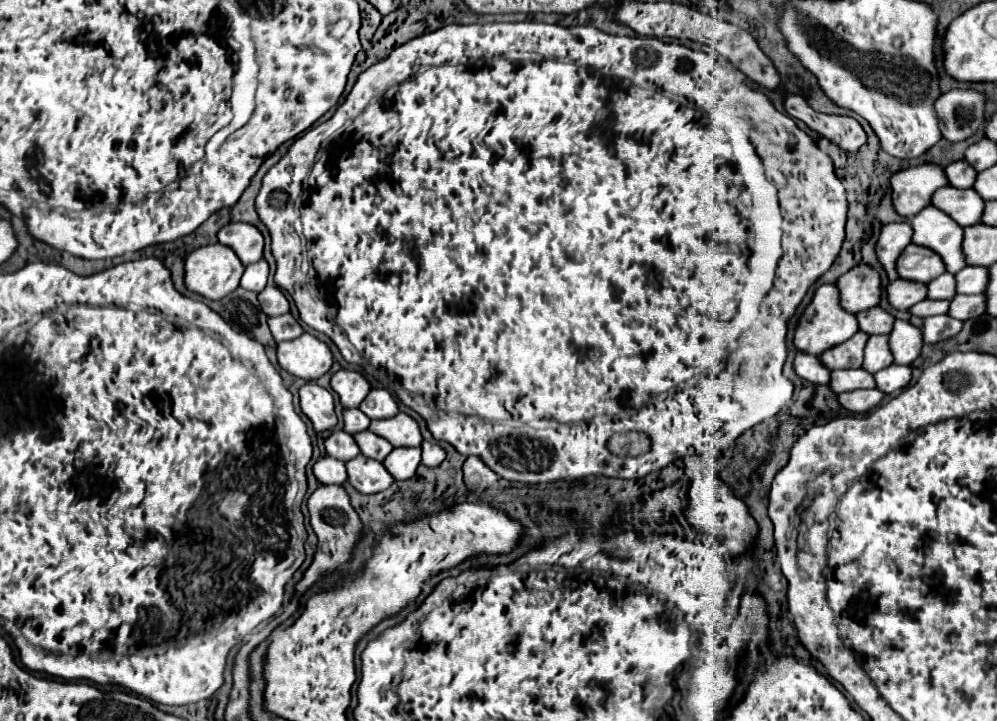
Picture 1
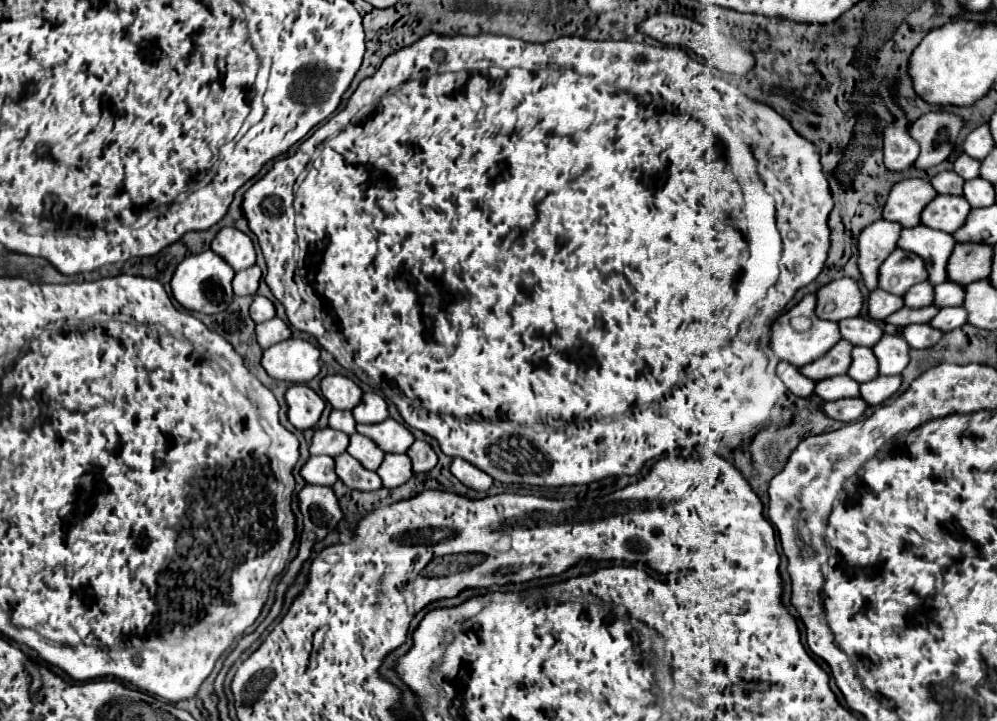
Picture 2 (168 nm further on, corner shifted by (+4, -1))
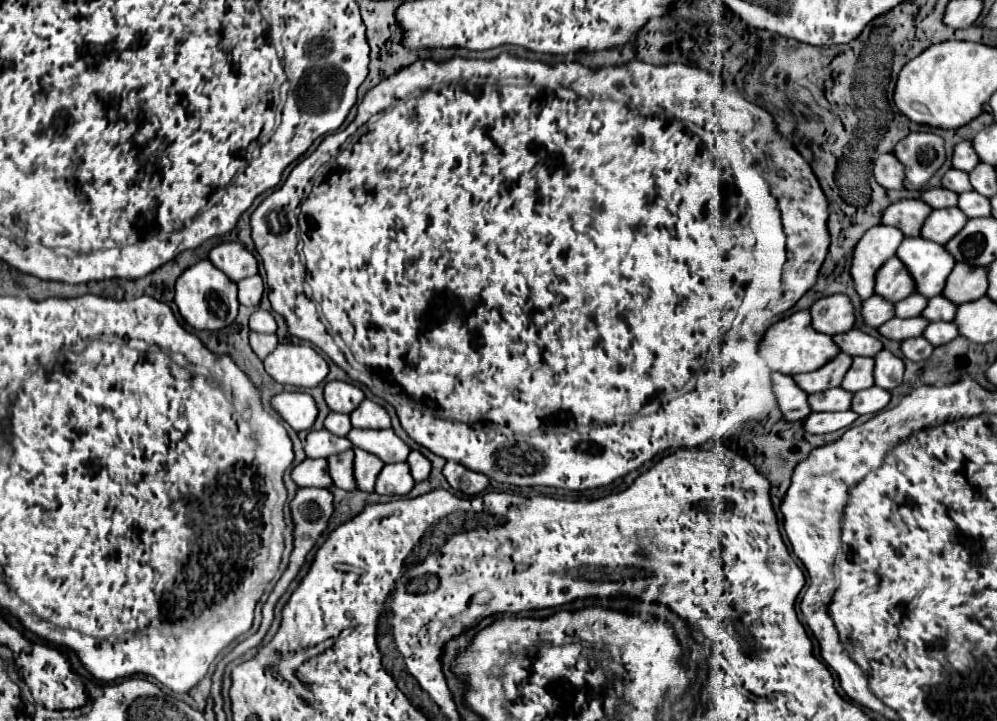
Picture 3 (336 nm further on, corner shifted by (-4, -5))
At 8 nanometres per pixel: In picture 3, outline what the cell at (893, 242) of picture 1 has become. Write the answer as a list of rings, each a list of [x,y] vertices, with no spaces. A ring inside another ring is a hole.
[[[876,225],[864,233],[864,237],[856,243],[852,251],[852,267],[850,275],[854,281],[854,289],[860,299],[868,299],[874,295],[874,275],[890,257],[896,255],[900,241],[904,239],[902,231],[888,225]]]

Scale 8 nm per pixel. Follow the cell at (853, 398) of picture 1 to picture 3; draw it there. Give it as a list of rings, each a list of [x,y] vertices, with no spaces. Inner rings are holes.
[[[840,411],[840,413],[810,413],[804,421],[802,427],[804,431],[812,433],[812,435],[822,435],[822,433],[832,433],[838,429],[844,429],[848,425],[852,425],[852,421],[858,415],[852,411]]]

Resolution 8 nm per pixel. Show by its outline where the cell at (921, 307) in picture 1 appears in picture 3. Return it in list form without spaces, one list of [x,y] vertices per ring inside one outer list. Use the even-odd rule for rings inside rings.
[[[892,317],[888,323],[878,327],[878,333],[886,339],[892,339],[892,341],[904,341],[908,337],[922,335],[926,325],[928,325],[928,321],[924,317],[912,317],[912,319]]]

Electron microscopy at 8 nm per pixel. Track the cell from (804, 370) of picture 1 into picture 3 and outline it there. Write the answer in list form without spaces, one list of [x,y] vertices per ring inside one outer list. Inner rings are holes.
[[[772,373],[772,393],[784,421],[802,421],[806,415],[810,415],[810,407],[806,401],[808,395],[800,391],[800,387],[792,381],[790,375]]]

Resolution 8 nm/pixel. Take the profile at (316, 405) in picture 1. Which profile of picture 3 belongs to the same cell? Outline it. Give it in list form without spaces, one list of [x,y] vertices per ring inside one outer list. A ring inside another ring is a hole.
[[[282,391],[270,399],[272,409],[294,429],[306,431],[314,425],[318,409],[314,399],[302,391]]]

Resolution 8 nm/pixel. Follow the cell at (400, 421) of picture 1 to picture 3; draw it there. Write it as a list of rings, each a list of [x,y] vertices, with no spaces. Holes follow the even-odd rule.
[[[352,429],[346,437],[354,443],[354,447],[376,455],[384,463],[406,461],[410,453],[408,445],[392,429],[382,429],[382,431]]]

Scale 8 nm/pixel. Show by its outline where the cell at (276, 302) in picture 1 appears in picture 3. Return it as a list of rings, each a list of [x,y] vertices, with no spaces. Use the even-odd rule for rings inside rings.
[[[256,309],[250,315],[248,327],[250,327],[250,331],[256,331],[256,333],[274,333],[276,331],[276,321],[274,321],[274,317],[268,311]]]

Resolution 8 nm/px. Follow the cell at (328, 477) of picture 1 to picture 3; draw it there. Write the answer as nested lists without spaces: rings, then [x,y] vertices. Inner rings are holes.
[[[304,459],[290,473],[298,487],[330,487],[332,479],[328,475],[326,459]]]

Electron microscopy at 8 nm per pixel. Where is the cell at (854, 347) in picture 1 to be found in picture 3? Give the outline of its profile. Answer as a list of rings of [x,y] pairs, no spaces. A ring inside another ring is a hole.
[[[838,353],[824,367],[820,367],[816,371],[810,371],[810,373],[794,375],[796,385],[806,393],[818,393],[818,391],[826,391],[826,389],[838,387],[842,383],[842,379],[844,379],[844,371],[848,371],[850,363],[852,363],[850,355]]]

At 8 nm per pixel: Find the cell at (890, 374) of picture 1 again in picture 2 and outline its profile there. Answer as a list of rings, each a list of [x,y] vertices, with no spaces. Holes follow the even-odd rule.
[[[878,375],[872,381],[866,381],[860,385],[860,395],[864,397],[866,403],[870,405],[880,405],[886,399],[890,399],[898,387],[902,385],[902,377],[900,375]]]

